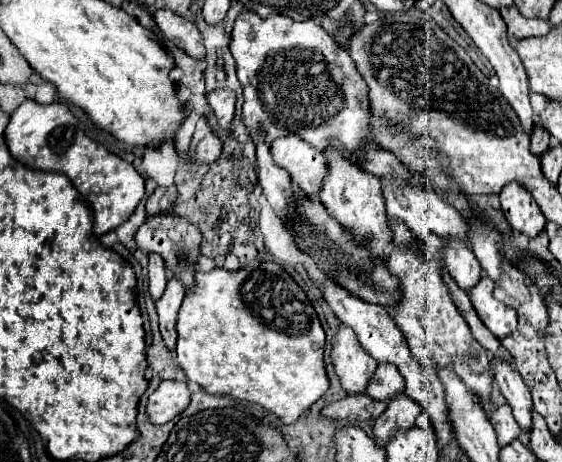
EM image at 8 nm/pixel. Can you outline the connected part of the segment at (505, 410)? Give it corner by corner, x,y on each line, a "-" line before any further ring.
505,403
501,407
497,407
491,413
491,425
497,433
499,445
509,445
513,439
517,439
521,435
521,429
517,429
517,423
511,415
511,407

